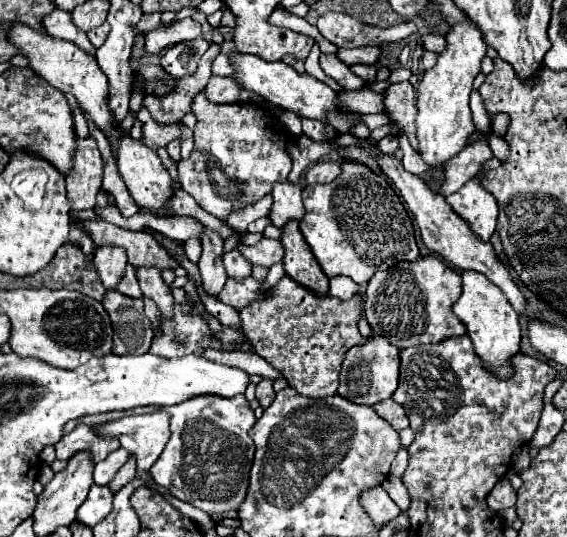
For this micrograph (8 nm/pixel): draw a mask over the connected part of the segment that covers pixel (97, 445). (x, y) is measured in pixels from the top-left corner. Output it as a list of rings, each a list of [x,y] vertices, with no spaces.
[[[79,423],[71,433],[67,433],[55,445],[55,451],[57,451],[57,459],[63,459],[63,461],[69,461],[73,455],[77,455],[81,451],[87,451],[91,461],[99,463],[99,461],[103,461],[109,453],[113,453],[119,447],[121,445],[119,445],[117,439],[103,437],[103,435],[99,435],[95,431],[93,425]]]

